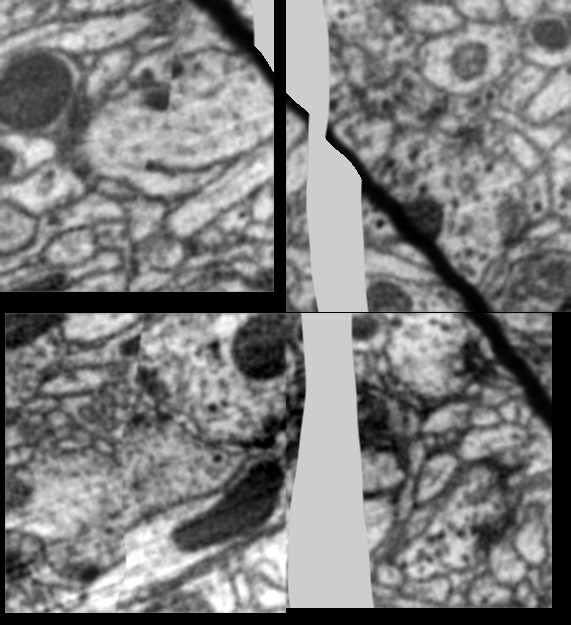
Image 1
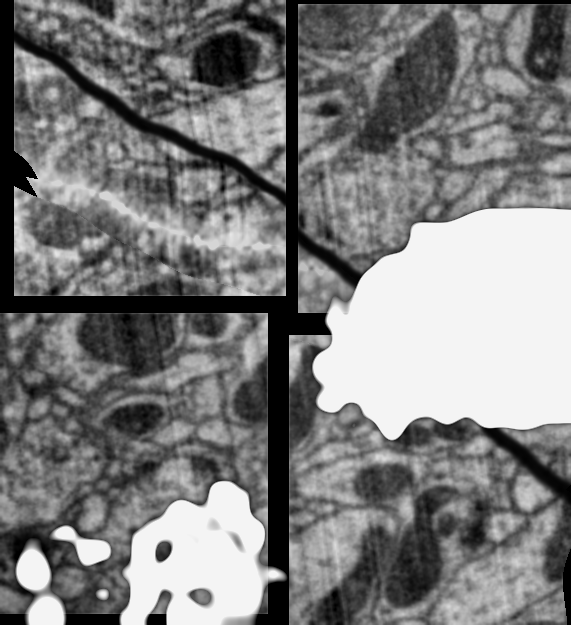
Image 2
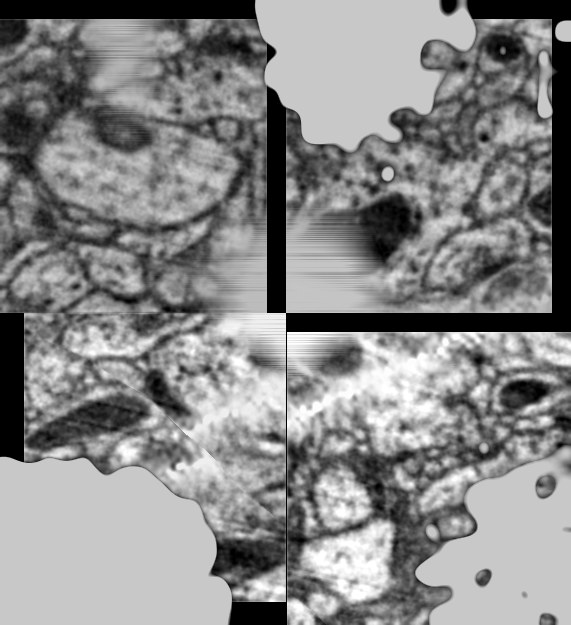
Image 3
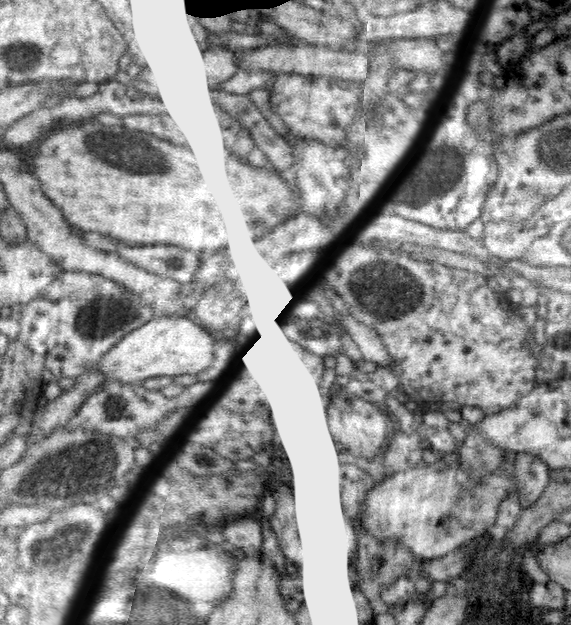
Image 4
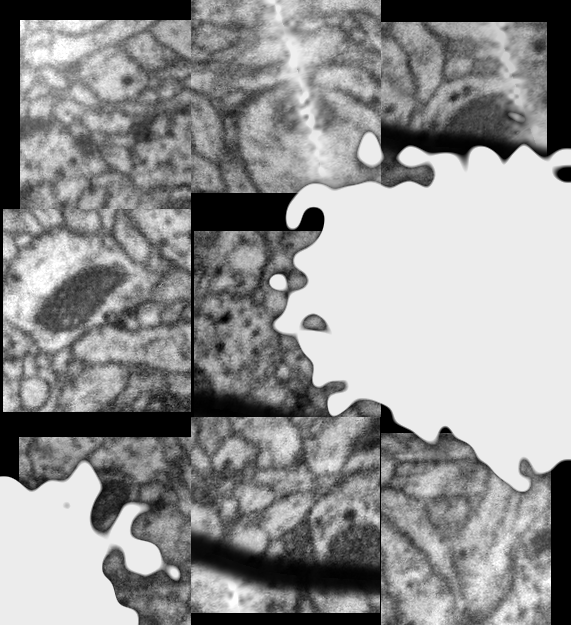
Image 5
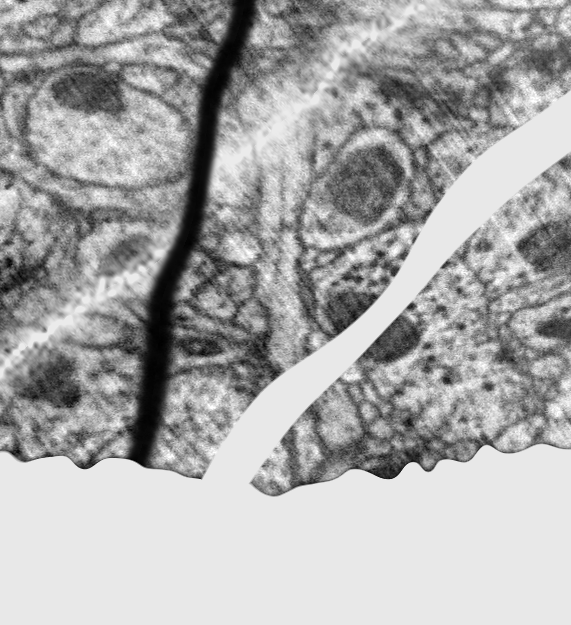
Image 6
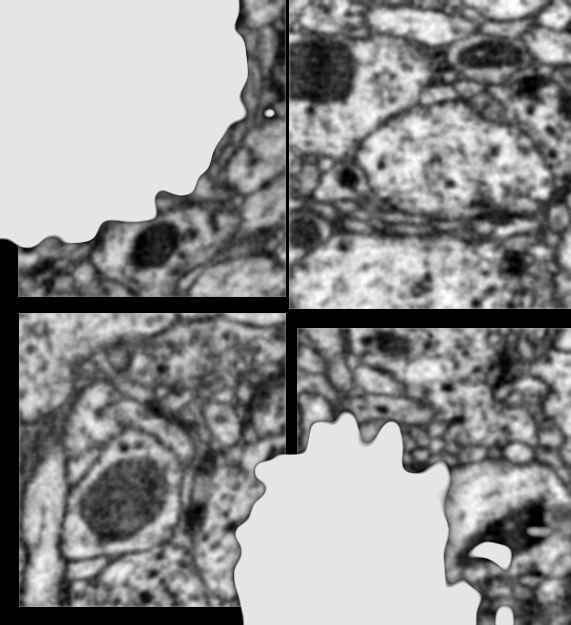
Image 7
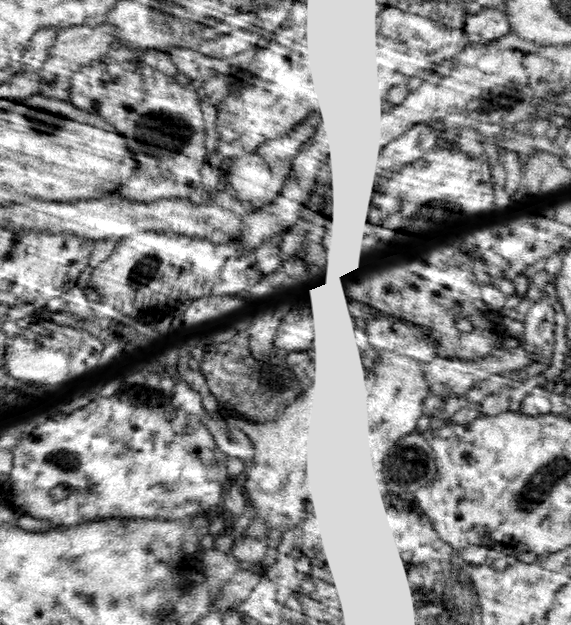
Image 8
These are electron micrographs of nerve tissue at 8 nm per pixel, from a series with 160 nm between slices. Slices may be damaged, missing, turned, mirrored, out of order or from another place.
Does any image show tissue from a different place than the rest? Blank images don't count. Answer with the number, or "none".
2

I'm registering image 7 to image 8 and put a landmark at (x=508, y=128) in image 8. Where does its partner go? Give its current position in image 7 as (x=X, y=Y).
(x=205, y=402)

